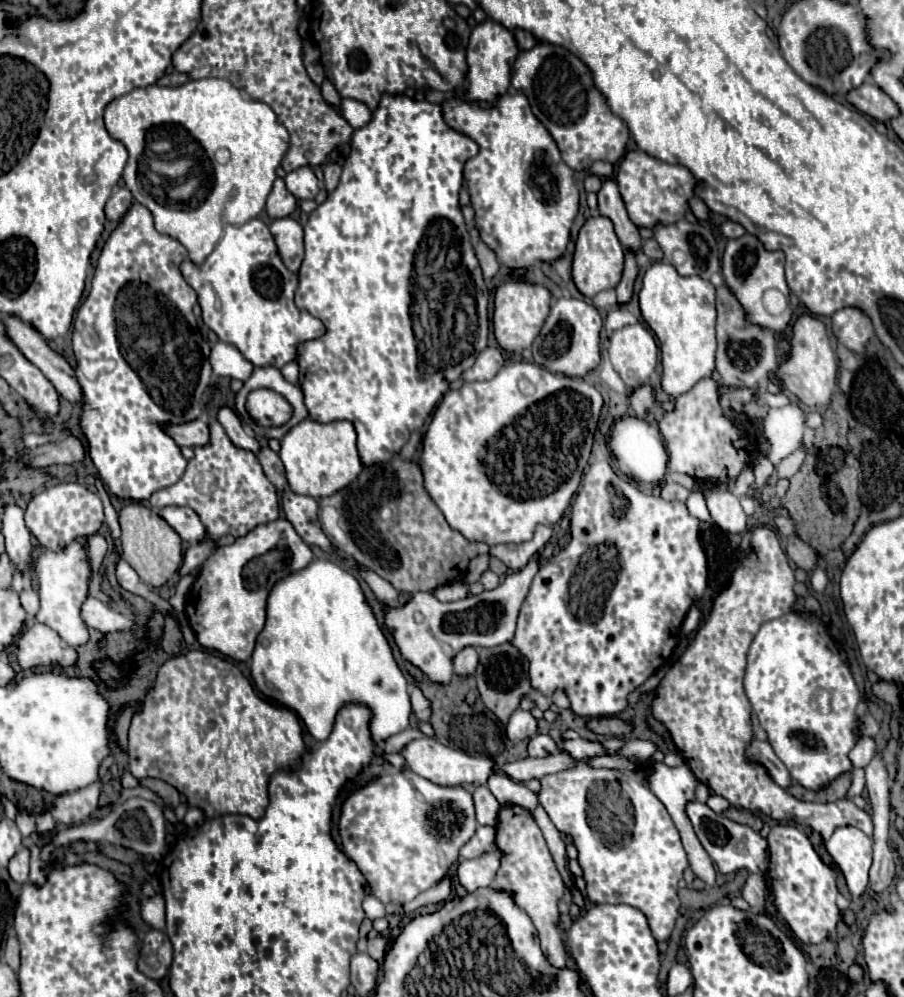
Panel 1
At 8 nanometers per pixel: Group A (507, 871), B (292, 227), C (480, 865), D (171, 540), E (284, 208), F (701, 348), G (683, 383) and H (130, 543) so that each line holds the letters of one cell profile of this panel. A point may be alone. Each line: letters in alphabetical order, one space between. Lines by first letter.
A
B
C
D H
E
F G

